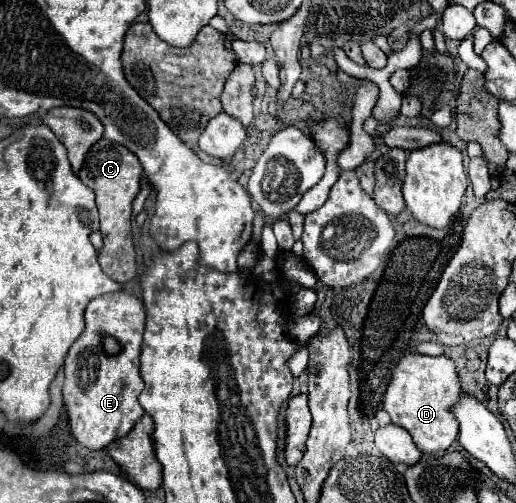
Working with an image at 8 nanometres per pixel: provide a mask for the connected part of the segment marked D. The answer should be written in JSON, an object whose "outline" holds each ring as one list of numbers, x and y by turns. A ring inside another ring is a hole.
{"outline":[[406,354,392,370,392,380,382,396,382,406,394,424,410,432,420,452,436,454,444,452,458,436,458,422,450,410,460,400,460,394,462,382,456,374,454,362,448,356],[424,372,428,374,424,376]]}

